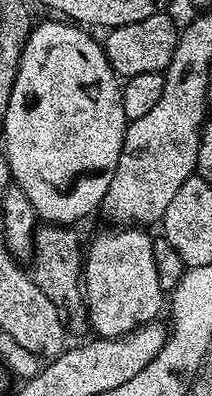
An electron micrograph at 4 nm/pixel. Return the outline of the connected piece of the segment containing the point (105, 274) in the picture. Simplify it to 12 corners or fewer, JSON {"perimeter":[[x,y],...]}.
{"perimeter":[[113,227],[83,253],[88,328],[158,320],[153,237]]}

